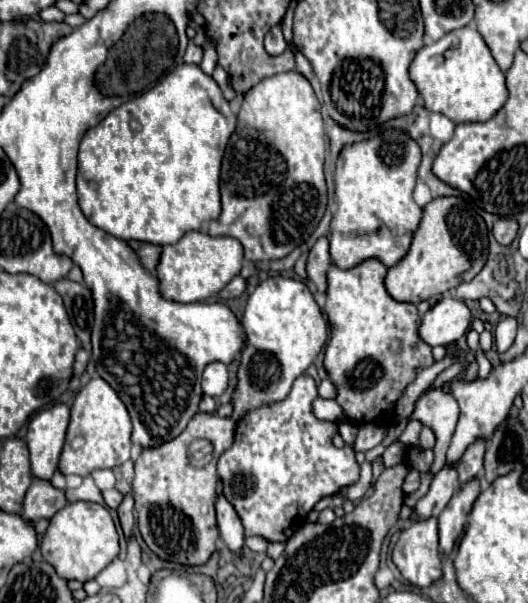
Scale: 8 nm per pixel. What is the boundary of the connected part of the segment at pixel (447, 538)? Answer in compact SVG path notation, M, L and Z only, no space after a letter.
M478 478L468 482L466 486L462 486L452 500L448 502L448 506L442 510L442 514L438 516L438 534L440 534L440 556L450 554L450 550L454 548L456 540L460 538L468 514L474 506L474 500L480 494L480 482Z

